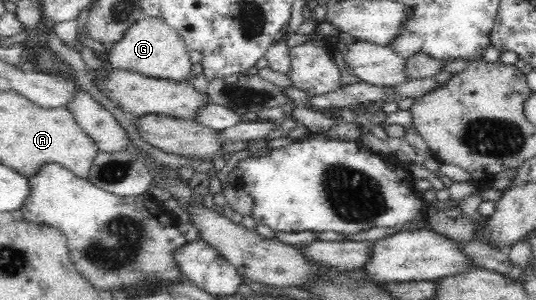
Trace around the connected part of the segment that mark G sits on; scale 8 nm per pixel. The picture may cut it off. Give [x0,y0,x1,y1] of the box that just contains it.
[103,16,191,81]

